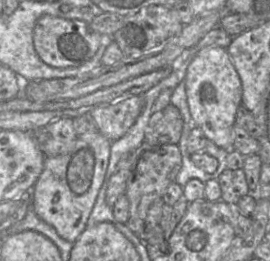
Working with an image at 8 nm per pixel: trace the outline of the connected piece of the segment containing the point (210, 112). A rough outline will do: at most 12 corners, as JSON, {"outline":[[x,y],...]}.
{"outline":[[227,49],[202,50],[183,84],[196,127],[232,150],[242,84]]}

